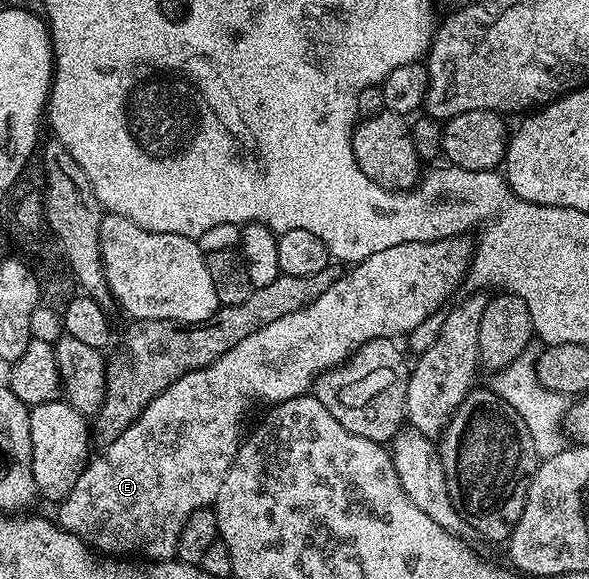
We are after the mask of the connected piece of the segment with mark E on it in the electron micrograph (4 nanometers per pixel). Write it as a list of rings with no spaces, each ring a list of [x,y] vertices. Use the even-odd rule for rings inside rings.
[[[466,234],[449,236],[443,240],[433,240],[432,242],[400,242],[400,246],[392,246],[388,250],[380,250],[380,254],[372,254],[368,258],[364,258],[359,264],[353,265],[347,271],[350,272],[347,276],[339,275],[335,278],[332,286],[328,286],[328,290],[324,290],[324,294],[320,294],[308,306],[304,306],[300,310],[292,310],[292,314],[284,314],[284,318],[276,318],[276,322],[268,322],[268,326],[248,334],[248,338],[244,338],[244,342],[236,342],[236,346],[232,346],[232,350],[228,350],[228,354],[216,358],[216,362],[184,374],[181,378],[169,384],[157,398],[151,400],[150,405],[130,423],[128,430],[124,430],[124,434],[120,434],[120,438],[116,438],[116,442],[112,442],[112,446],[101,449],[87,463],[86,468],[76,482],[76,486],[72,486],[72,490],[57,505],[58,516],[56,515],[56,523],[58,527],[63,528],[65,532],[80,536],[85,544],[90,545],[91,548],[102,554],[134,554],[130,552],[143,552],[146,555],[143,557],[150,562],[175,559],[180,530],[184,526],[184,522],[188,522],[188,518],[196,510],[209,508],[213,505],[214,499],[218,496],[218,487],[224,482],[232,462],[238,456],[238,445],[244,439],[242,411],[245,410],[246,403],[249,400],[267,400],[267,405],[273,406],[275,404],[283,404],[286,400],[291,400],[297,396],[307,395],[313,389],[315,376],[320,375],[321,372],[327,372],[329,368],[335,368],[343,360],[349,360],[350,353],[354,351],[357,345],[364,342],[372,342],[372,338],[394,340],[399,338],[398,336],[404,335],[405,332],[416,331],[457,290],[458,284],[460,288],[460,285],[466,279],[466,273],[470,271],[471,255],[472,240]]]

